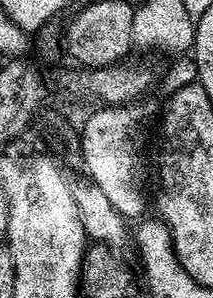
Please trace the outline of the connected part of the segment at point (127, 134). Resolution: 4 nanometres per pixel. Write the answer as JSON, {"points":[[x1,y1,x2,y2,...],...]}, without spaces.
{"points":[[102,106,84,124,78,143,87,179,106,194,110,206,125,218,140,218,144,211,144,188,140,185,140,112,136,106]]}

